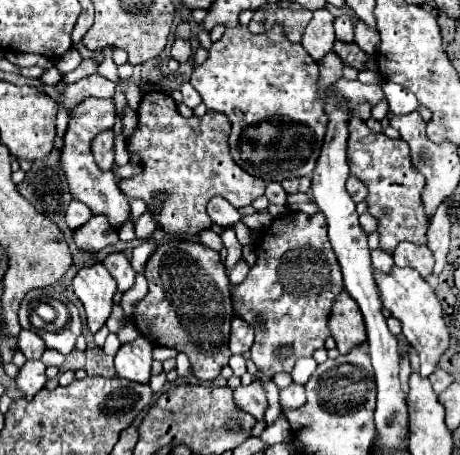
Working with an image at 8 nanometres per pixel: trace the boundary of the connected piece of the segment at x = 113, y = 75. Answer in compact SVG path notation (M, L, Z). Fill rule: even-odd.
M112 47L106 49L106 59L104 59L104 63L98 67L98 75L110 79L110 81L116 83L116 85L122 83L122 79L118 77L118 67L112 63Z

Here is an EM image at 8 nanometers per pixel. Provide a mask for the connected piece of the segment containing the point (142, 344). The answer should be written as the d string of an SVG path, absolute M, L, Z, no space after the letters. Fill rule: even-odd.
M138 339L134 343L126 343L114 357L116 375L136 381L148 383L150 381L150 367L152 367L152 343L148 339Z

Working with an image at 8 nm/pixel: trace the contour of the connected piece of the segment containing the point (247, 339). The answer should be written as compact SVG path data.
M238 315L232 319L232 333L230 333L230 351L232 353L246 353L250 351L254 343L254 327L250 323L244 323Z

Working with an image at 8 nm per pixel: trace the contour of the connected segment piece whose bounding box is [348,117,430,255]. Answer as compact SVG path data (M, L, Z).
M352 117L348 123L348 165L354 177L358 177L368 187L368 213L378 221L380 249L392 255L398 243L410 241L416 245L426 245L426 231L430 219L424 211L420 193L424 189L424 175L412 167L408 143L402 139L388 139L384 133L374 133L358 117Z

